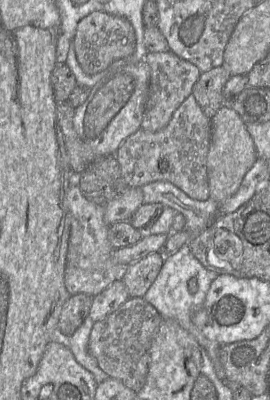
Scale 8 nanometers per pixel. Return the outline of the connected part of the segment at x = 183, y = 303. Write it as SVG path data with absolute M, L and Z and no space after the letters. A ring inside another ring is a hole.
M186 244L173 255L165 255L164 264L160 272L143 298L154 306L163 320L176 321L196 339L211 359L217 377L220 380L225 380L227 376L220 361L221 344L207 338L193 323L193 313L202 306L210 285L217 276L218 274L216 272L206 269L199 260L196 259L189 248L189 244ZM194 278L196 279L197 290L191 292L188 284L189 281Z

